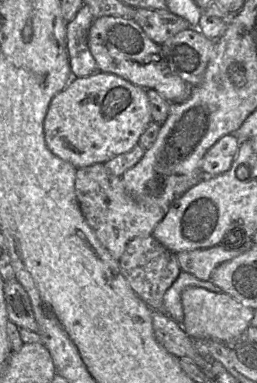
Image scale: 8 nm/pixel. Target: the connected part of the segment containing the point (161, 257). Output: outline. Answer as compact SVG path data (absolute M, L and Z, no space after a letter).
M153 235L140 236L131 240L119 260L121 272L135 293L152 309L165 313L165 292L178 278L182 269L177 254L163 246Z

